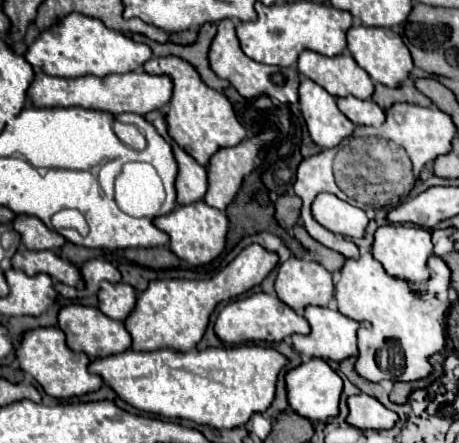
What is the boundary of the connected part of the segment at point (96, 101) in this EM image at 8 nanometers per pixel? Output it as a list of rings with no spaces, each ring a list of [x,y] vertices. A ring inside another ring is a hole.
[[[144,70],[126,72],[126,74],[108,74],[104,78],[96,76],[82,76],[82,78],[56,78],[44,72],[38,72],[30,90],[30,100],[34,106],[48,108],[48,106],[84,106],[92,110],[104,110],[110,114],[134,112],[134,114],[148,114],[152,110],[160,110],[168,106],[172,98],[172,78],[166,74],[148,74]]]

